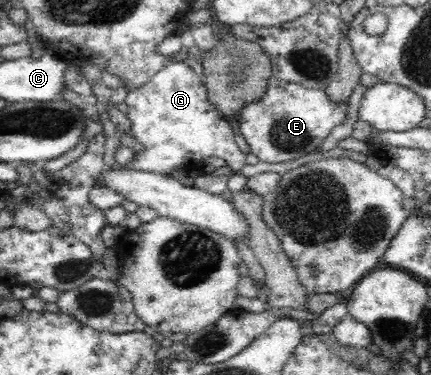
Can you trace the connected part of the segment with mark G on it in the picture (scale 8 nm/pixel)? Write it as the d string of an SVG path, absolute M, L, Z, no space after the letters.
M169 59L146 83L127 88L124 102L129 106L130 134L145 146L143 154L134 154L127 164L132 172L169 176L169 170L197 168L201 166L199 160L209 156L223 158L235 173L245 166L246 154L235 143L232 124L209 102L204 81L187 62Z

